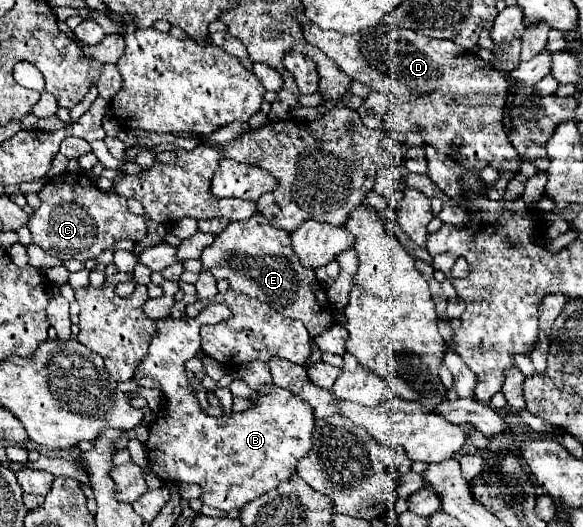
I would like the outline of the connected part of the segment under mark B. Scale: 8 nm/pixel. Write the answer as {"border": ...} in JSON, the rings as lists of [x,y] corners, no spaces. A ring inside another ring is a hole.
{"border":[[[167,314],[155,320],[155,324],[157,334],[151,336],[147,346],[149,352],[137,364],[135,378],[149,376],[157,380],[169,410],[161,410],[155,424],[149,428],[147,470],[157,474],[163,482],[195,482],[205,486],[201,500],[217,510],[239,510],[259,494],[277,488],[295,472],[297,462],[311,450],[313,408],[299,396],[271,384],[267,390],[255,392],[249,410],[209,416],[199,406],[197,392],[189,386],[185,374],[185,362],[201,348],[201,322],[189,316],[173,318]]]}

